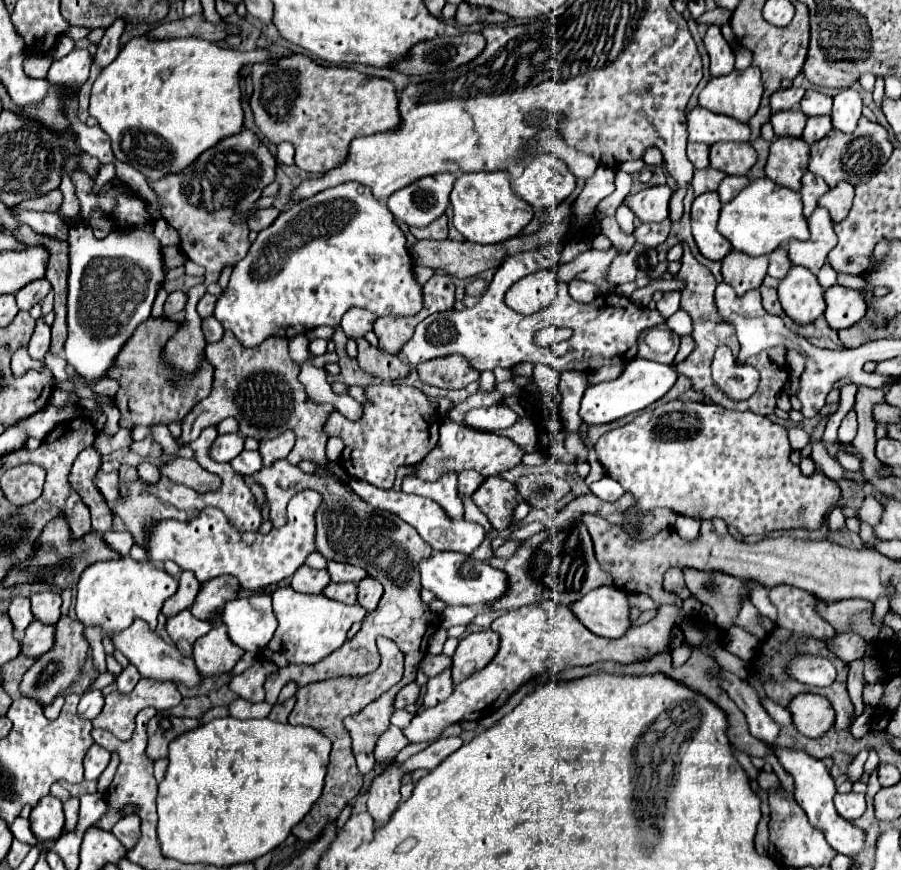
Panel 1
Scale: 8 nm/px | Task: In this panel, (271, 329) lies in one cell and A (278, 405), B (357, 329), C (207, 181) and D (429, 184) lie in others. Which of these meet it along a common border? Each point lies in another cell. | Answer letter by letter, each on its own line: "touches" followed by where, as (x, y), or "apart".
A: touches (256, 344)
B: touches (360, 307)
C: touches (244, 256)
D: touches (390, 211)

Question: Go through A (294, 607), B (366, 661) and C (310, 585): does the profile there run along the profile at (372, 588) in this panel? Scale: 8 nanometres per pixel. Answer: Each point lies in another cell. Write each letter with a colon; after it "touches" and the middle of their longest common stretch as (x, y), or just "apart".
A: touches (362, 606)
B: touches (382, 592)
C: apart

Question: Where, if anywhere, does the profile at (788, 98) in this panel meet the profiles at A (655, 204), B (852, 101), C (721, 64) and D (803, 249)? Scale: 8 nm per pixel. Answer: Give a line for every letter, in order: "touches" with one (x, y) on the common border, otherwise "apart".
A: apart
B: apart
C: apart
D: apart

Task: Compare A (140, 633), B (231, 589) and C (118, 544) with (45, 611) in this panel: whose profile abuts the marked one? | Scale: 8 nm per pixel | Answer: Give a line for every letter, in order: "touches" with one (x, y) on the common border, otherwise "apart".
A: apart
B: apart
C: apart

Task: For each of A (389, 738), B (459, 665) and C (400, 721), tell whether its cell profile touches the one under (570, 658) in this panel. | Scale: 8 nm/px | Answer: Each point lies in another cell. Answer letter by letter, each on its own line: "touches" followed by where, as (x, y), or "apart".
A: touches (404, 736)
B: touches (489, 661)
C: touches (409, 723)

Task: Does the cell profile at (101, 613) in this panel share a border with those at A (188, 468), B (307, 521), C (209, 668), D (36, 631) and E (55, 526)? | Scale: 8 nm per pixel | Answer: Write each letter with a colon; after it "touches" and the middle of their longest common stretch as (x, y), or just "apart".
A: apart
B: touches (155, 561)
C: apart
D: apart
E: touches (92, 564)

